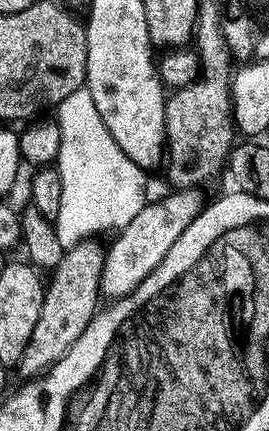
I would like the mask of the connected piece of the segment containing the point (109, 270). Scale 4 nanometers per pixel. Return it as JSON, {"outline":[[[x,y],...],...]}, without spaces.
{"outline":[[[174,190],[171,193],[163,200],[151,199],[146,203],[140,214],[136,214],[136,218],[132,218],[132,222],[128,222],[128,226],[124,226],[113,237],[115,240],[111,242],[110,248],[108,244],[102,261],[102,277],[98,283],[103,297],[126,296],[134,290],[160,264],[164,254],[172,250],[172,242],[176,242],[176,238],[188,230],[190,223],[202,211],[204,199],[201,191]]]}

